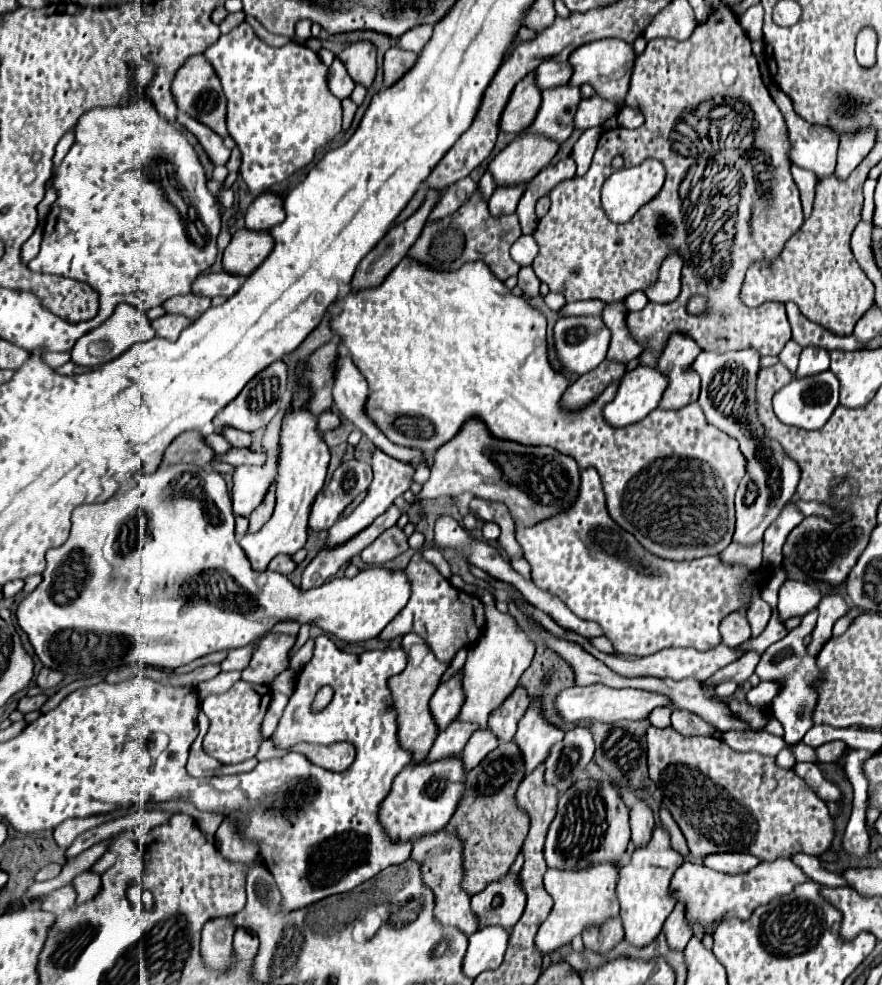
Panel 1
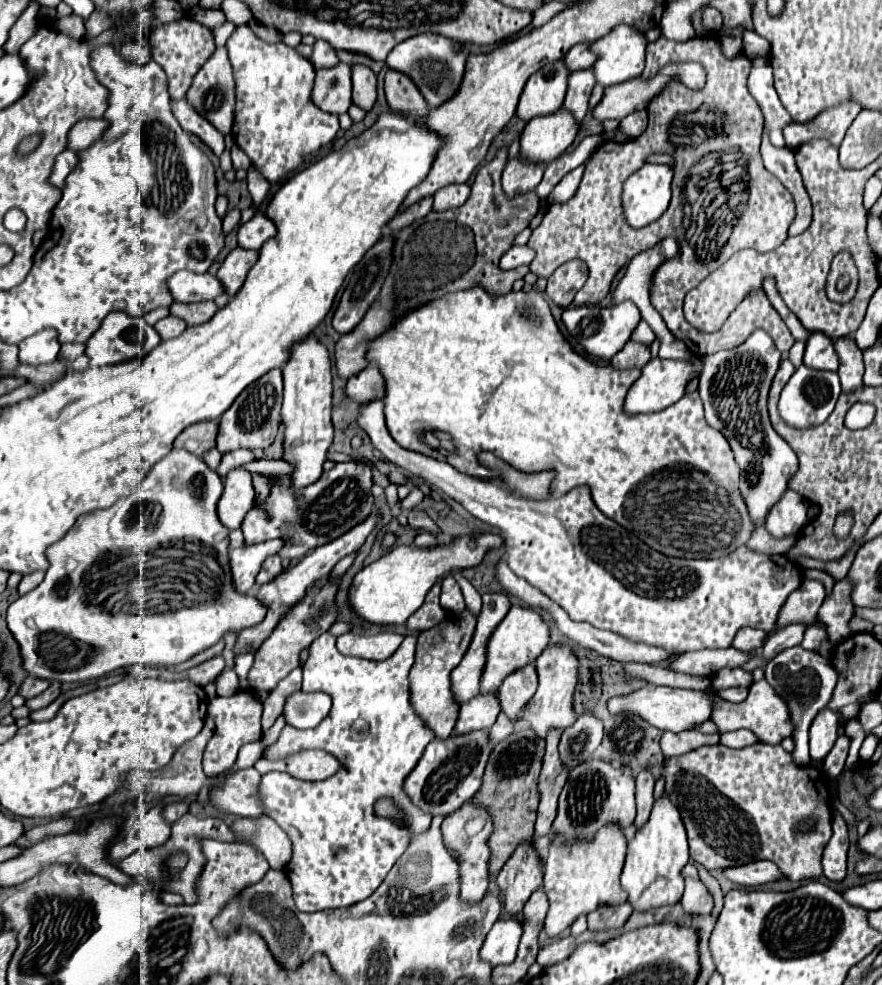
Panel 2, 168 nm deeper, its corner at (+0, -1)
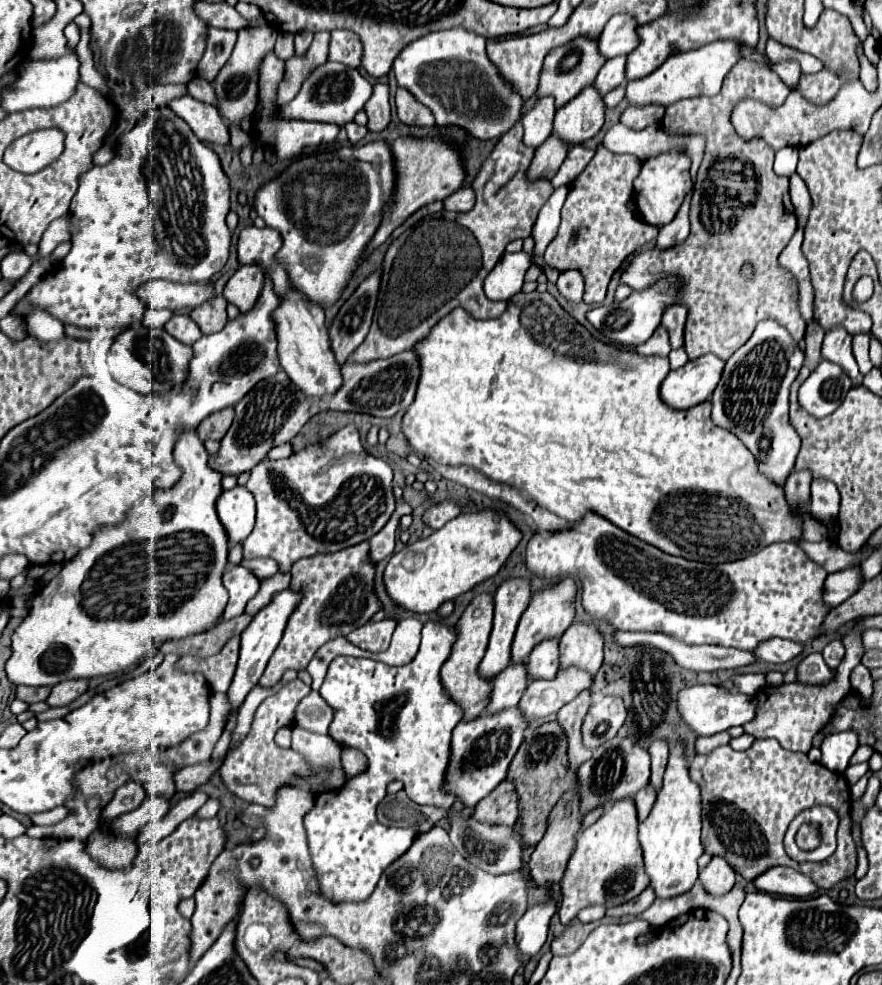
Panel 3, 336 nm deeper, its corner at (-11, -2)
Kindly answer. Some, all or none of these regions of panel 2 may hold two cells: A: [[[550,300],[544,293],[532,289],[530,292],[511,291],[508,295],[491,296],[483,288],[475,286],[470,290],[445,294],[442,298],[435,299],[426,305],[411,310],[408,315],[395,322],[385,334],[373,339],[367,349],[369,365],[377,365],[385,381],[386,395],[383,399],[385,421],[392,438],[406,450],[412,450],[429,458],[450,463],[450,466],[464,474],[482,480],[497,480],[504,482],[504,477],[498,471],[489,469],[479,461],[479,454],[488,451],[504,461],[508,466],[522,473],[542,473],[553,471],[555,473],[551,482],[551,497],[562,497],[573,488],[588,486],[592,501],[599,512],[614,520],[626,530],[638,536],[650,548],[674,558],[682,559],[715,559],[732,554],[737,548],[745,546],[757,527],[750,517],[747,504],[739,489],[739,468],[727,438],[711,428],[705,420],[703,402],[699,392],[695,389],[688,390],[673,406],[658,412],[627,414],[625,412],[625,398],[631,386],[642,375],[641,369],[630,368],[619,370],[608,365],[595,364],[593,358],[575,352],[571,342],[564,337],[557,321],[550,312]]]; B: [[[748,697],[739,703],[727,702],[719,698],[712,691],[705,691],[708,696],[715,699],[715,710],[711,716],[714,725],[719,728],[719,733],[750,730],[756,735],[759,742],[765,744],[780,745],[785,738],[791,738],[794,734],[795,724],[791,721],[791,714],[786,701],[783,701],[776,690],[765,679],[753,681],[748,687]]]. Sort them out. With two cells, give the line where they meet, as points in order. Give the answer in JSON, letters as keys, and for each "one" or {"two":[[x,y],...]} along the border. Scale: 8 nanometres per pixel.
{"A":"one","B":"one"}

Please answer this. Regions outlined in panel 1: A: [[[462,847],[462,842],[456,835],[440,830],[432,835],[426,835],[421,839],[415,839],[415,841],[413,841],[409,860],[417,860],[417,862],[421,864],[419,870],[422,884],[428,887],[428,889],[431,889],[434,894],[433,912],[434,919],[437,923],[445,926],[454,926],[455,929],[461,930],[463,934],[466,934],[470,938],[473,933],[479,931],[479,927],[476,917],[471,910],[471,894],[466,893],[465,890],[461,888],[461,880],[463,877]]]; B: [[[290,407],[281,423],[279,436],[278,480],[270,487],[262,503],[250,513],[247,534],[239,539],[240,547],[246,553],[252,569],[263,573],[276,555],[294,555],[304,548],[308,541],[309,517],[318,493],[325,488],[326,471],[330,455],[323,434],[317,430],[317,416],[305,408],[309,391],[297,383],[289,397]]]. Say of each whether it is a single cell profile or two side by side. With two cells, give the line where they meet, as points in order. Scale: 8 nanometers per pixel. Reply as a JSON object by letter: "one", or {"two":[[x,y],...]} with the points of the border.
{"A":"one","B":{"two":[[275,486],[274,505],[271,515],[257,530],[247,533]]}}

